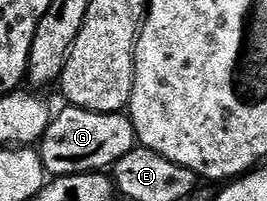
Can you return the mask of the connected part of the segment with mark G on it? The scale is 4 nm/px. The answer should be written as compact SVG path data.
M67 105L65 109L59 114L57 111L51 117L37 147L47 175L106 172L114 167L120 156L128 156L128 152L134 149L136 145L134 126L125 113L97 114L72 105Z

